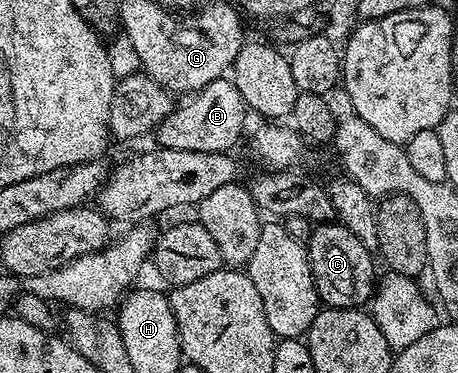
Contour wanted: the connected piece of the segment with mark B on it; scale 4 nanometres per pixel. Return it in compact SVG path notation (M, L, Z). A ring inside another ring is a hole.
M222 79L201 86L201 90L188 98L186 105L178 104L157 124L156 144L162 149L175 151L207 151L229 153L232 145L245 129L247 106L232 80Z

